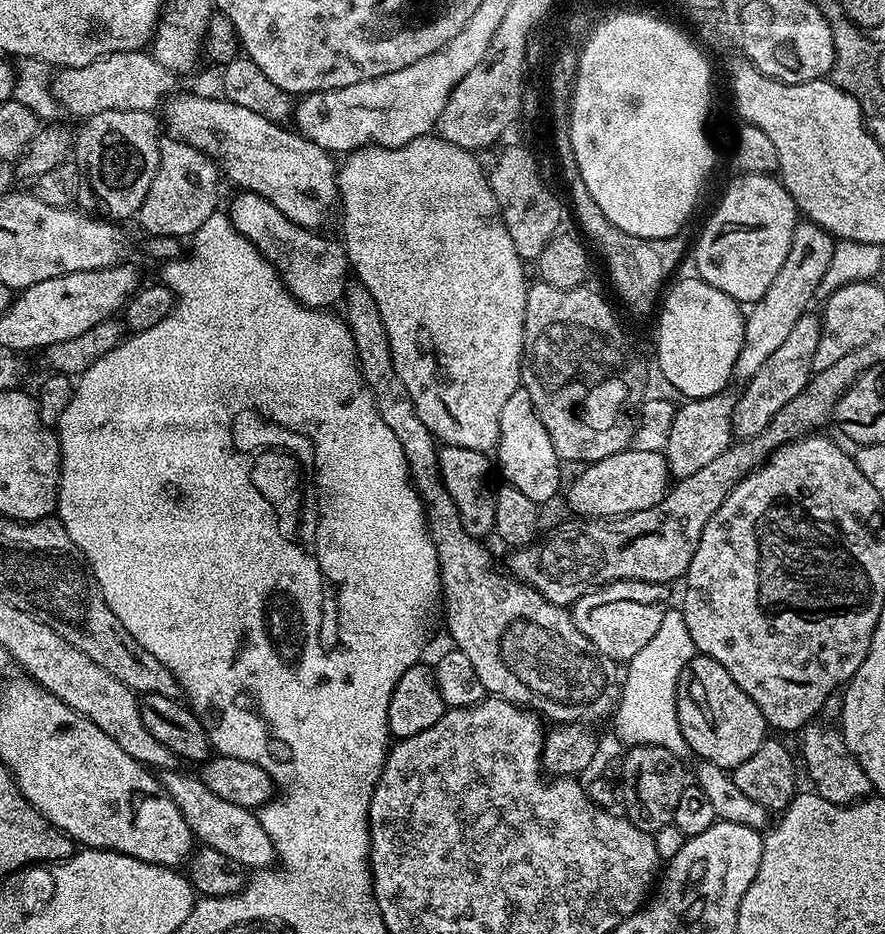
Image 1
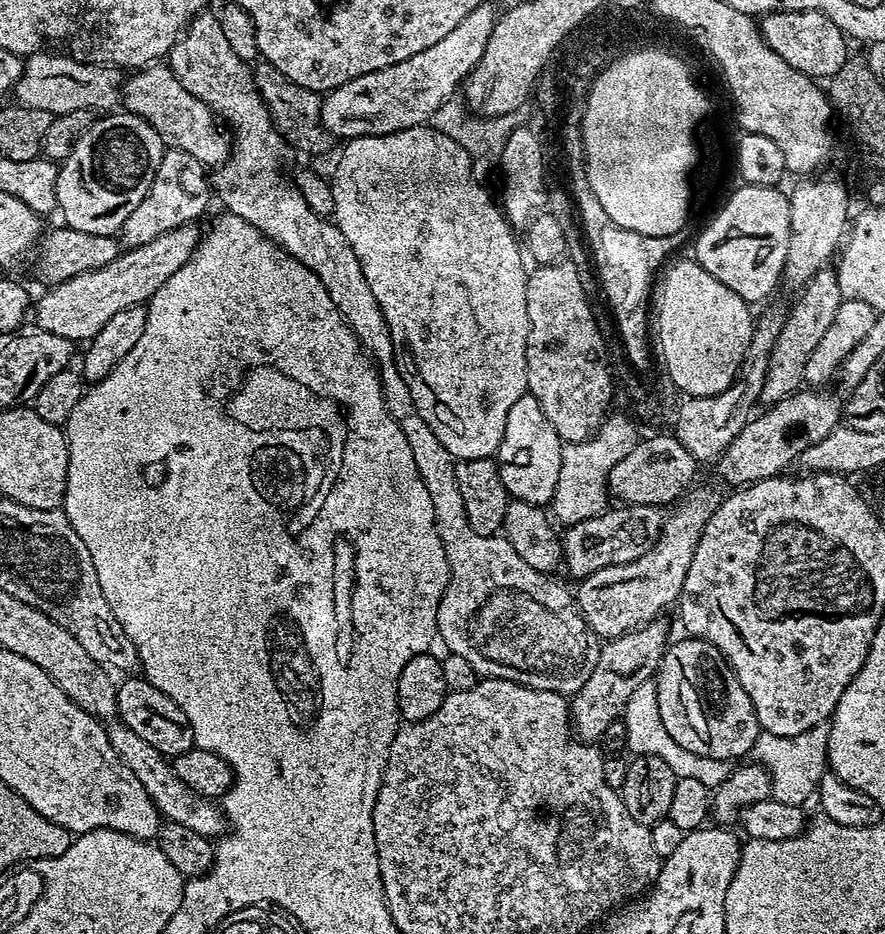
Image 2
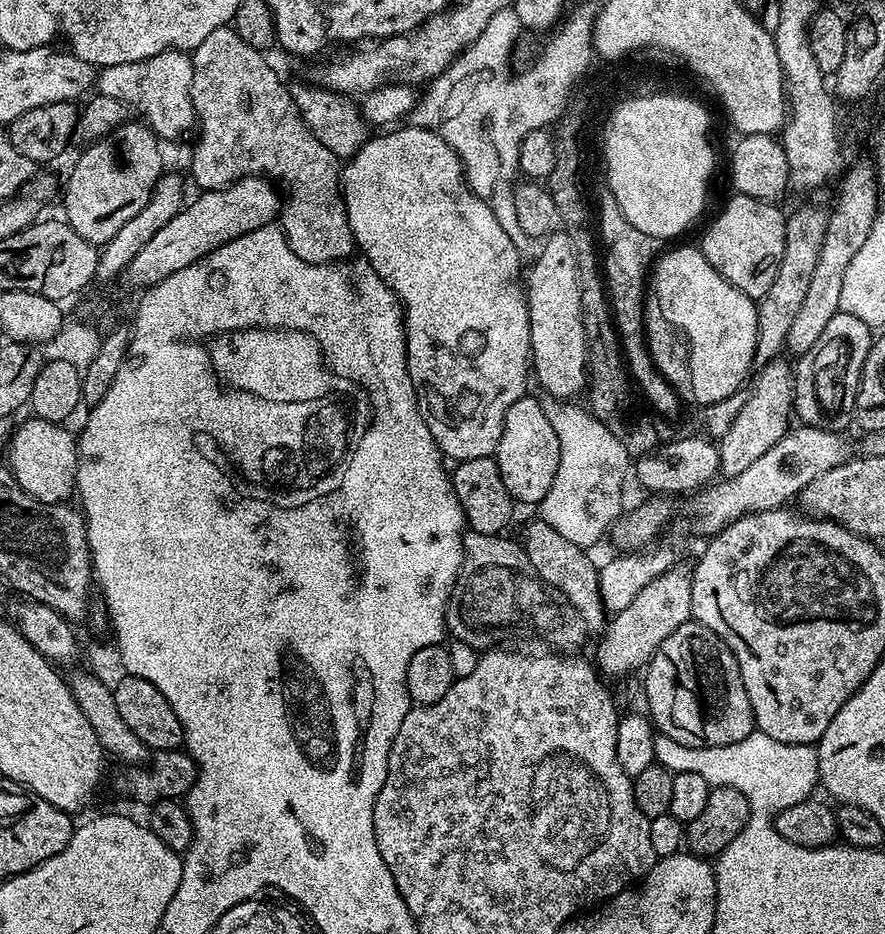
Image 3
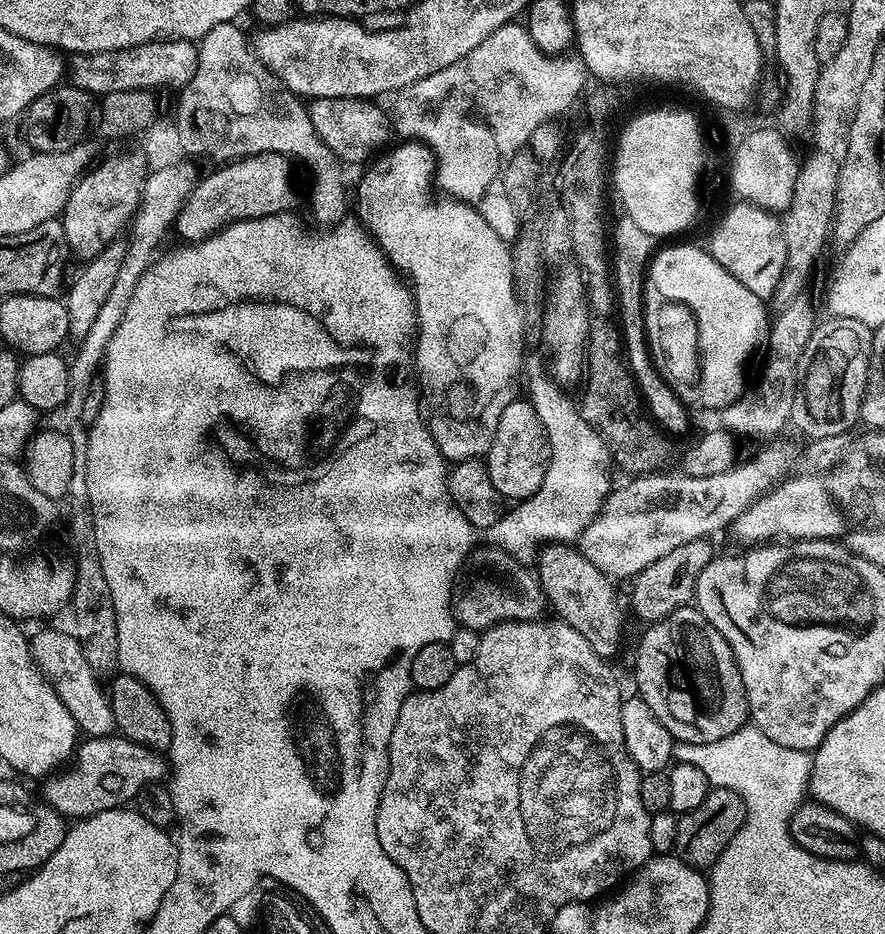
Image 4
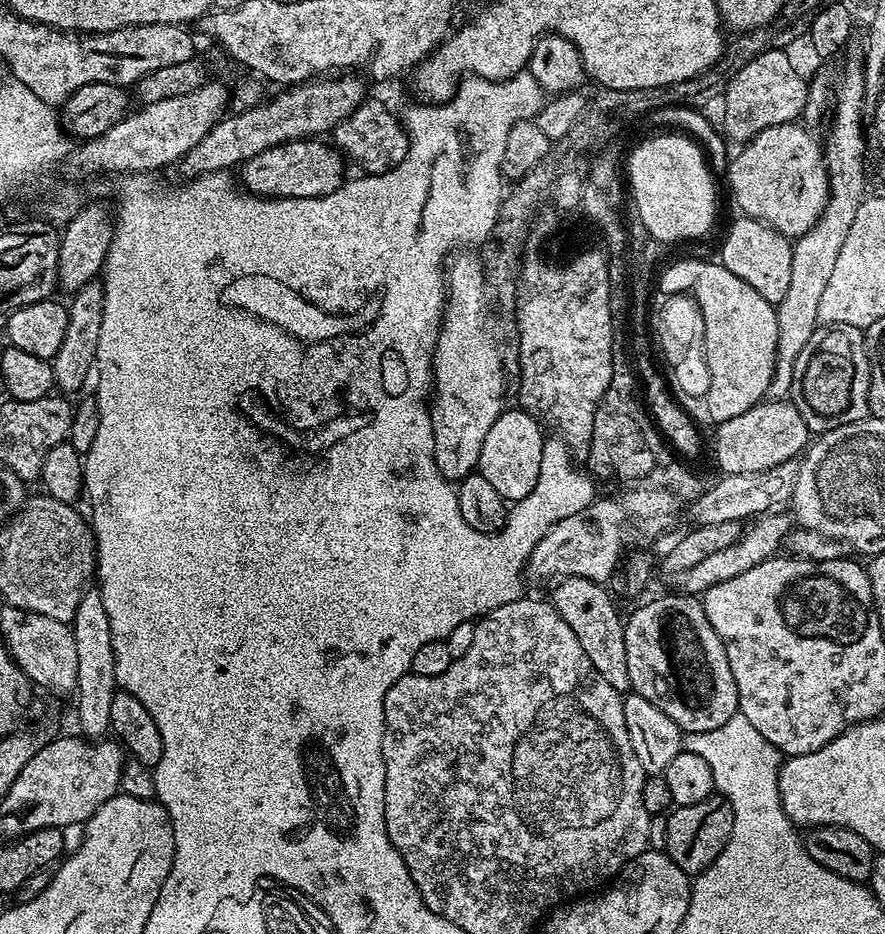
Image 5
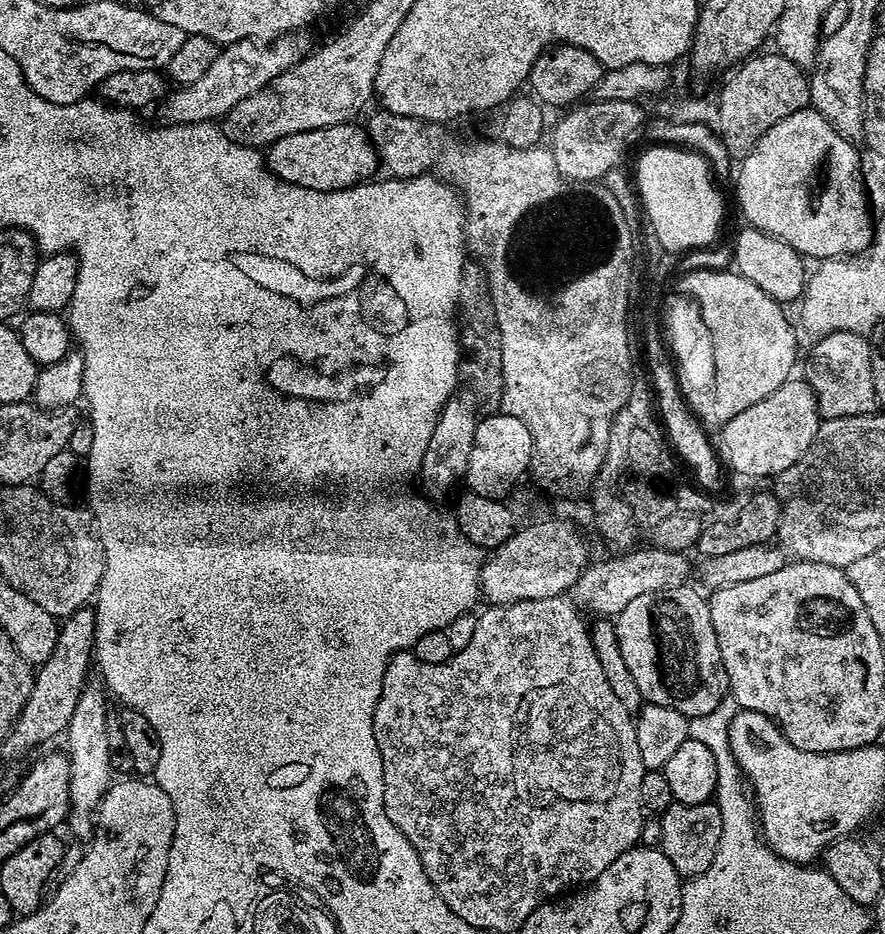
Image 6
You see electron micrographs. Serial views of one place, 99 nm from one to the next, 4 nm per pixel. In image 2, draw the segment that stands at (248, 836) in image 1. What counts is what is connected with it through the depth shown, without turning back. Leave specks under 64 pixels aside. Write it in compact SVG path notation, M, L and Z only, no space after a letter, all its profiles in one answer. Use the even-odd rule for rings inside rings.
M119 718L109 719L106 727L110 744L126 762L126 766L130 766L134 778L138 778L138 782L146 786L146 794L154 802L164 820L173 820L182 826L190 826L190 830L209 838L224 835L226 821L221 805L207 796L198 796L194 790L190 790L190 786L186 786L186 782L182 782L182 778L178 778L178 774L172 769L172 760L169 757L154 750L150 742L138 738L138 734L134 734L134 730L130 730Z

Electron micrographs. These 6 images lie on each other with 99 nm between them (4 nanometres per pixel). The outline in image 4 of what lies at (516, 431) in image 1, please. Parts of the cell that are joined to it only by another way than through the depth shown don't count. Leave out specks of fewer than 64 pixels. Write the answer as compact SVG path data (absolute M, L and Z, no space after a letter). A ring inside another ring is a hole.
M517 398L502 410L502 418L498 418L498 430L494 430L494 442L490 446L486 457L490 482L494 482L501 497L519 502L530 499L542 486L542 478L546 478L546 466L548 465L548 436L544 433L542 418L534 410L534 406L526 398Z

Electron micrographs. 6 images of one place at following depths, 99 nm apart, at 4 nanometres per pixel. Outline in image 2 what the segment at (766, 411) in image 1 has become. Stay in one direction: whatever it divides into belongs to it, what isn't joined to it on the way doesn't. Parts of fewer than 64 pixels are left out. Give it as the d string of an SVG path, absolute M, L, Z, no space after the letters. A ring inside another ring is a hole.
M831 267L818 270L818 274L814 274L814 278L799 289L797 296L800 297L797 298L796 305L787 309L778 342L774 344L774 354L770 354L770 370L766 370L766 382L762 382L760 395L760 404L764 406L777 404L782 398L801 391L805 383L806 362L810 362L810 354L814 354L814 349L818 342L822 342L830 322L834 322L834 314L838 314L842 297L835 271Z

